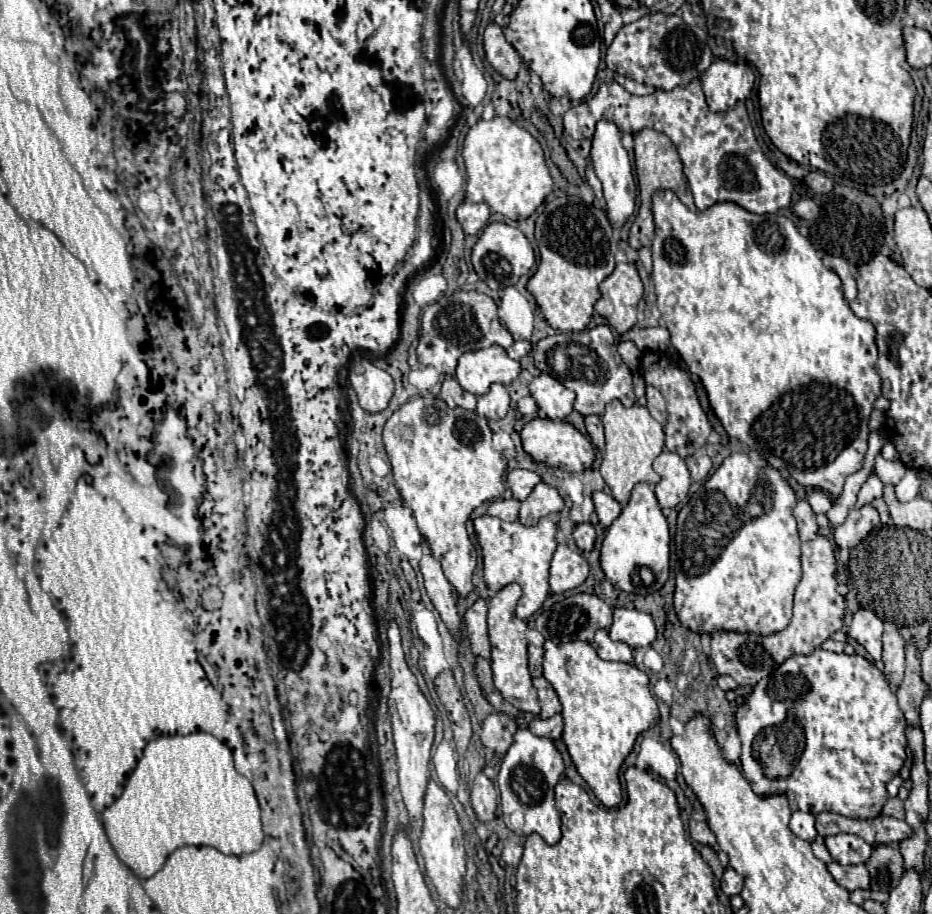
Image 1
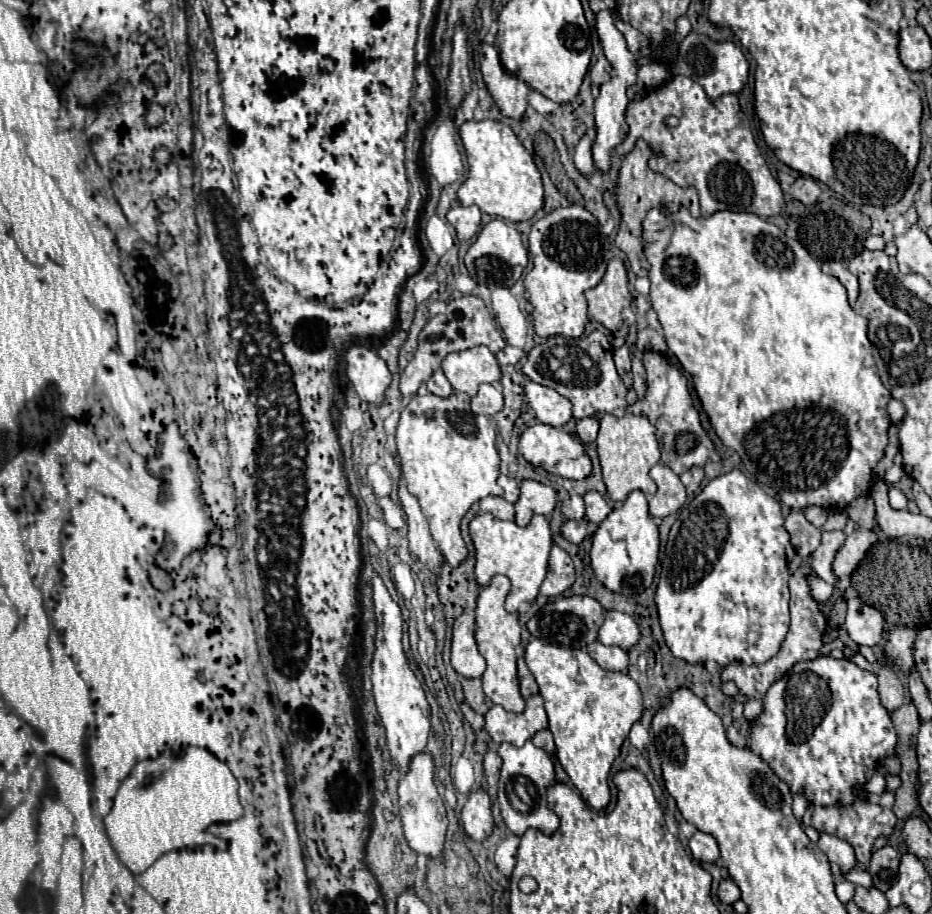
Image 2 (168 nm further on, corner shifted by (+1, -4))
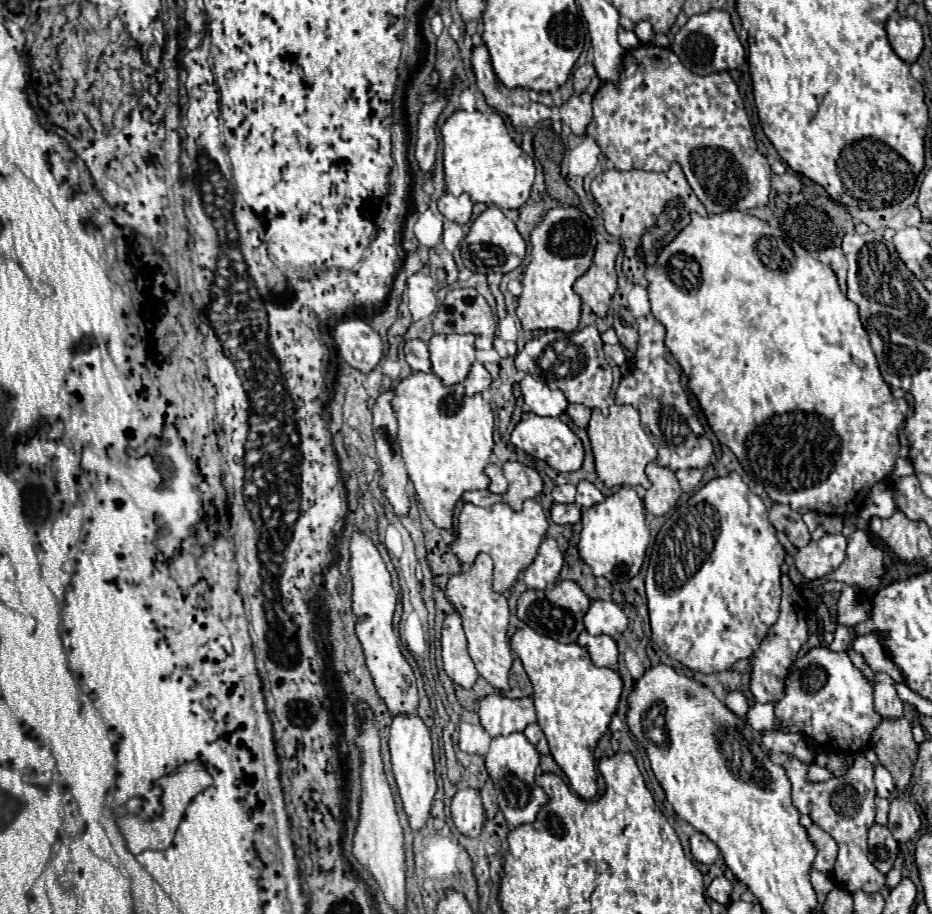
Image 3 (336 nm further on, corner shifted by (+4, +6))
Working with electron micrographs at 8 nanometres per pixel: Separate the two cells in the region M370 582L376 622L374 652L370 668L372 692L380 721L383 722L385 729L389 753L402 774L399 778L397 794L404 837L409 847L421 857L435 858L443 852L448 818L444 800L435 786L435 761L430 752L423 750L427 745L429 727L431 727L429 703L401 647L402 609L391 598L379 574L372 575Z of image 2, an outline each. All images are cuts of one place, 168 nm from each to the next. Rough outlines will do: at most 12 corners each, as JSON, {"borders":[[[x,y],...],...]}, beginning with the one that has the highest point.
{"borders":[[[379,574],[372,692],[400,774],[427,745],[429,703]],[[411,757],[397,787],[404,837],[425,858],[441,855],[446,806],[435,761]]]}

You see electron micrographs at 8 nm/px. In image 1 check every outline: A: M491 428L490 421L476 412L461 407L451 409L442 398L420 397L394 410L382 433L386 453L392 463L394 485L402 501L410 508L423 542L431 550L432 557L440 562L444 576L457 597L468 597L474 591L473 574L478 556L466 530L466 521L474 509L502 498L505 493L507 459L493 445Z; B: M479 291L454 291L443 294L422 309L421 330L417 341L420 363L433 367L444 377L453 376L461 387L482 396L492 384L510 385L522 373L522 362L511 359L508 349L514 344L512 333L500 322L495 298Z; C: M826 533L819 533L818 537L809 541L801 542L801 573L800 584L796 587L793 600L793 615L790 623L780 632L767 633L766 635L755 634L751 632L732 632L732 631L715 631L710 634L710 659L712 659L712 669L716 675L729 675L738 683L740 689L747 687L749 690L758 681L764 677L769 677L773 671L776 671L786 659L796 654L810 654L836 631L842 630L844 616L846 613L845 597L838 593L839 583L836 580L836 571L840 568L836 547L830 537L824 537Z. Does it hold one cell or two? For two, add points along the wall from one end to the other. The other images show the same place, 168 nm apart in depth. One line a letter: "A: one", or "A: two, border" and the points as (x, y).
A: one
B: two, border (504, 349), (499, 344), (491, 344), (466, 352), (457, 361), (453, 375)
C: one

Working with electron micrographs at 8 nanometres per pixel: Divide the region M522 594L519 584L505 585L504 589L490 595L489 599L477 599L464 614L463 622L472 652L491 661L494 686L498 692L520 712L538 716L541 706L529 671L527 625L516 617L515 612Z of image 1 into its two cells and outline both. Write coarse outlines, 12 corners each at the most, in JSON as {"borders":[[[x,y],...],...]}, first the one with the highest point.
{"borders":[[[523,591],[488,599],[494,686],[520,712],[540,714],[528,664]],[[488,599],[477,601],[463,622],[472,652],[489,659]]]}

